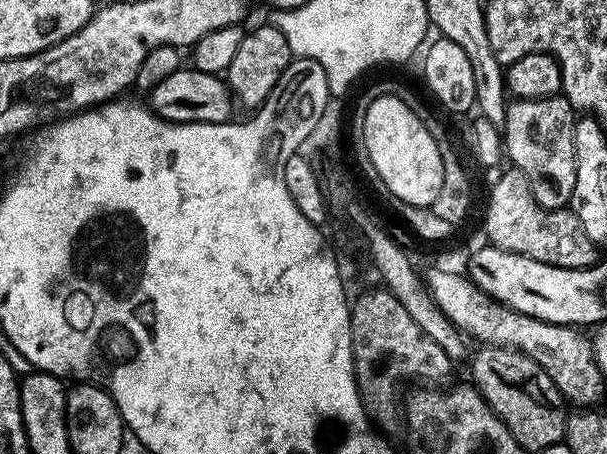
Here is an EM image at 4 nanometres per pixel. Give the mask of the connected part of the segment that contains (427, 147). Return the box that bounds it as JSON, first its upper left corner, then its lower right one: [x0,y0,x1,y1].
[362,94,445,209]

